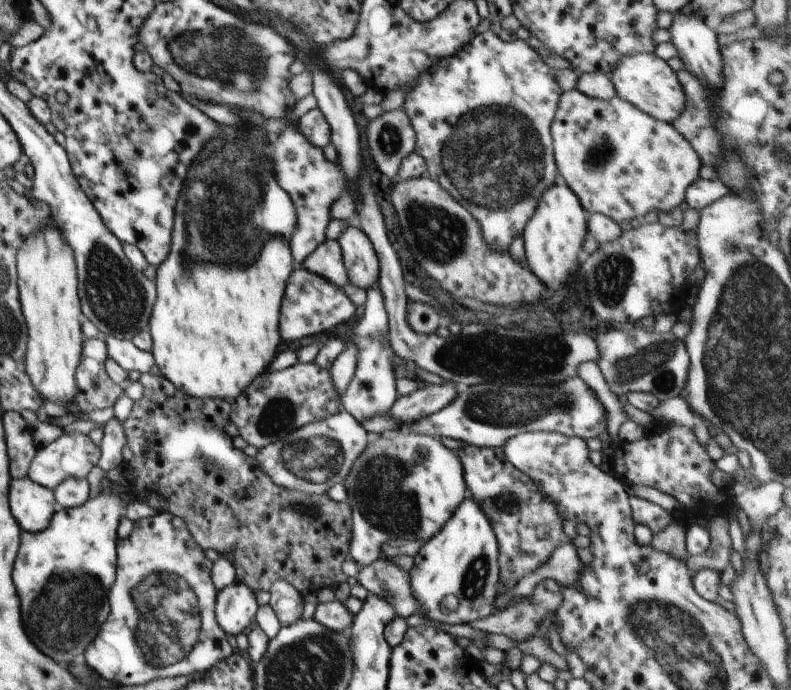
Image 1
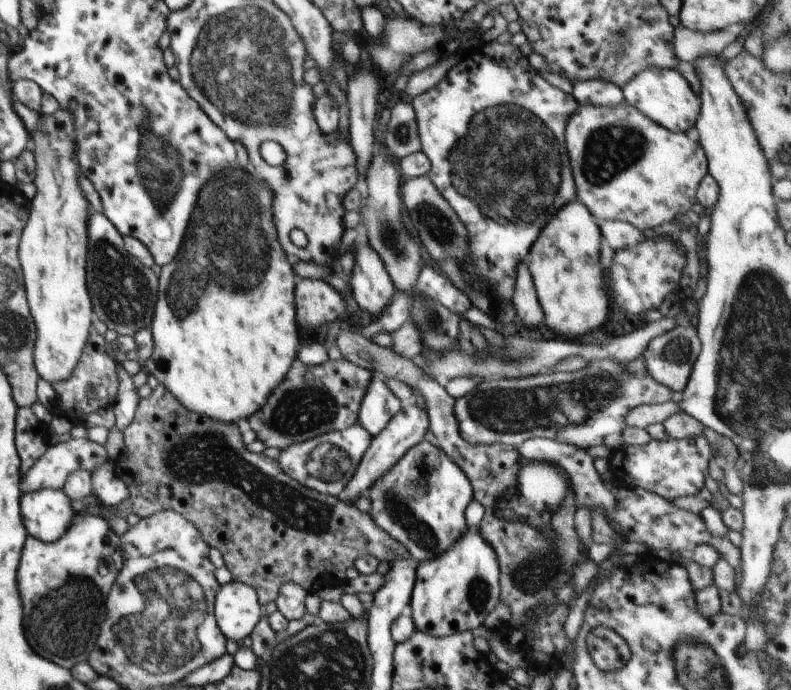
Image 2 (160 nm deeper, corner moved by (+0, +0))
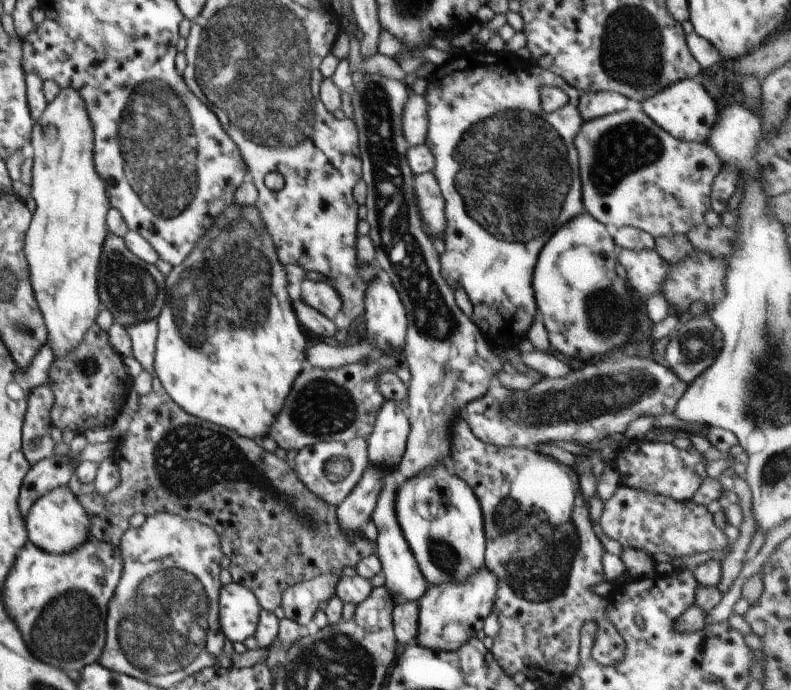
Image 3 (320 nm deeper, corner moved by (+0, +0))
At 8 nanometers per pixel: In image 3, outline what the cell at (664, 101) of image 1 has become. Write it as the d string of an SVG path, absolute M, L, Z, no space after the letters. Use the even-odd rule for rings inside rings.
M698 79L678 80L664 90L658 90L656 96L640 102L642 112L673 138L685 142L702 142L708 140L708 132L718 116L716 100L710 96Z

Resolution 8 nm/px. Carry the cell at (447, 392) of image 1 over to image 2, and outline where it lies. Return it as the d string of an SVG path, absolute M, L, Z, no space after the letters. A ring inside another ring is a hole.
M411 399L409 402L402 402L402 408L394 414L388 420L386 428L376 434L368 446L368 450L364 454L364 457L360 460L358 464L358 469L354 474L354 477L346 482L347 486L343 491L346 494L346 500L349 504L354 505L354 500L360 498L364 495L366 490L370 490L370 486L374 486L374 482L378 478L382 478L386 472L390 472L394 468L394 464L412 448L416 446L423 440L426 430L429 430L430 422L426 410L421 409L418 405Z

